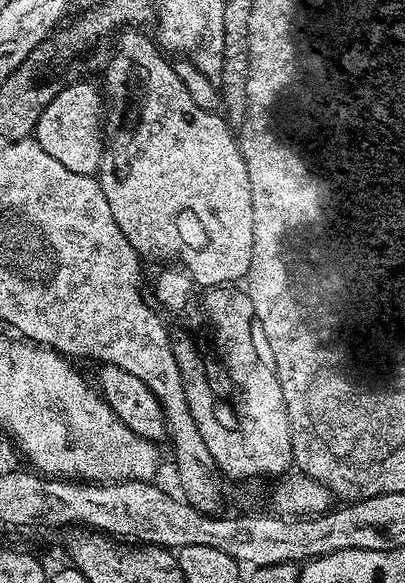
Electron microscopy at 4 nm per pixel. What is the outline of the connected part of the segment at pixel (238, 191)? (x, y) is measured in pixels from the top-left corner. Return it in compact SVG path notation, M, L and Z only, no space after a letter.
M125 28L120 31L118 37L115 39L116 51L112 54L112 59L108 62L108 67L104 70L104 86L102 84L102 94L106 99L106 145L104 148L104 160L100 164L100 169L98 171L98 181L100 187L104 189L104 195L106 200L110 204L110 212L114 216L114 220L118 224L118 228L122 232L122 236L126 236L126 240L131 246L136 249L136 253L143 256L145 259L148 258L177 258L179 265L183 269L187 270L189 274L192 275L195 285L200 288L211 288L213 286L226 286L229 284L239 283L241 280L247 279L248 269L250 268L250 260L252 259L252 249L254 248L254 204L252 203L252 185L250 184L250 172L246 166L246 160L244 159L244 154L240 150L240 143L238 141L237 135L234 133L233 127L229 125L223 117L219 118L219 113L213 112L211 110L203 110L198 108L198 104L194 104L194 99L190 97L190 92L186 92L186 84L182 84L182 80L178 76L175 65L170 61L167 62L163 58L165 55L162 53L161 47L157 45L155 41L152 42L147 38L146 35L140 34L139 29L136 28Z

